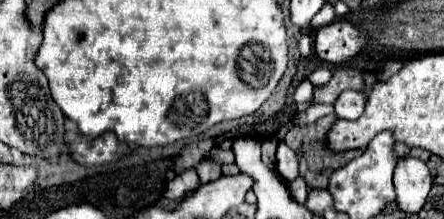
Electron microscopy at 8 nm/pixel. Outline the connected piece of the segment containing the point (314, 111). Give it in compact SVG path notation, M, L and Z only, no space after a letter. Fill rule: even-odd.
M311 105L305 113L301 113L301 115L297 117L297 125L313 123L313 121L317 121L319 117L323 117L323 115L327 115L327 113L333 113L333 107L329 107L329 105Z

